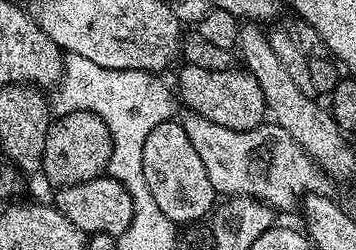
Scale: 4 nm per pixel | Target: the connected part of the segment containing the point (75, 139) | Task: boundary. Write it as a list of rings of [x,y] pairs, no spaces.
[[[71,111],[51,120],[46,133],[46,149],[42,149],[40,171],[53,183],[53,188],[82,185],[82,181],[94,181],[107,172],[111,152],[112,138],[106,121],[102,121],[98,113]]]

